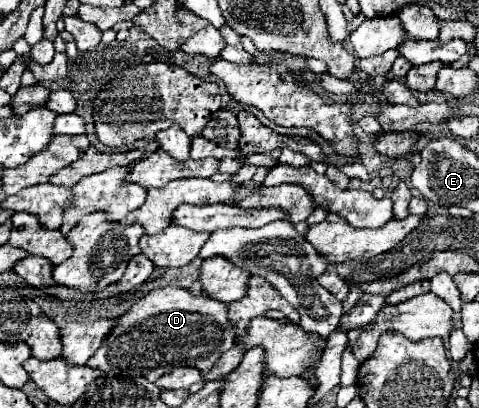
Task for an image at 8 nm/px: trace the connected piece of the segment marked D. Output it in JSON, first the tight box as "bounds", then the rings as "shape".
{"bounds":[88,287,236,373],"shape":[[[158,287],[150,291],[146,297],[138,299],[120,319],[114,321],[114,327],[106,335],[102,347],[88,359],[88,367],[100,369],[102,373],[108,373],[112,369],[172,369],[172,367],[194,367],[202,373],[210,371],[218,357],[226,353],[234,339],[236,331],[228,323],[226,317],[228,305],[220,303],[216,299],[208,299],[208,295],[192,295],[188,289],[180,287]]]}

